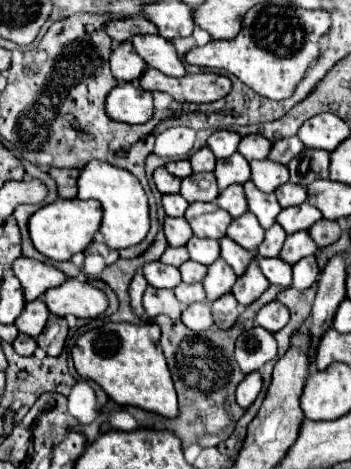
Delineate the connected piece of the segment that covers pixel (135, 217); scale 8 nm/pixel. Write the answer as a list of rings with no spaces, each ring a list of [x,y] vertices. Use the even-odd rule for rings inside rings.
[[[90,160],[80,168],[78,176],[78,198],[94,198],[102,204],[102,226],[104,242],[110,248],[128,248],[144,240],[150,228],[148,220],[148,200],[138,182],[138,178],[122,168],[110,166],[102,160]]]

